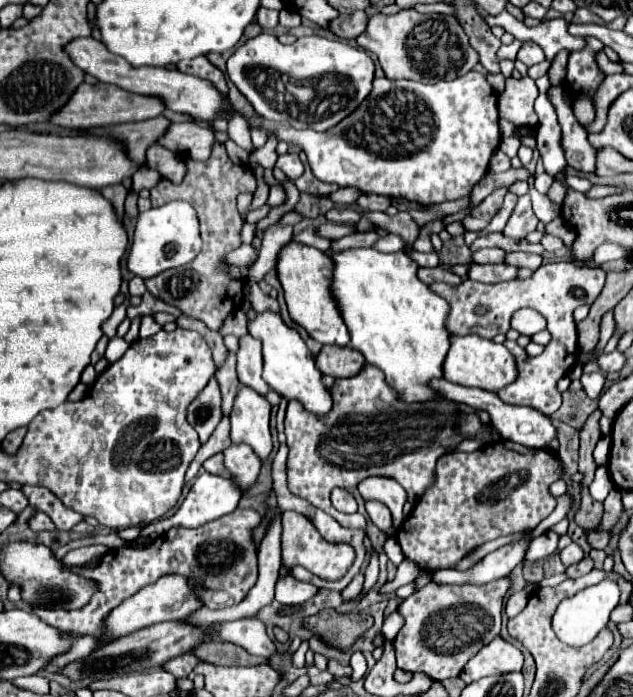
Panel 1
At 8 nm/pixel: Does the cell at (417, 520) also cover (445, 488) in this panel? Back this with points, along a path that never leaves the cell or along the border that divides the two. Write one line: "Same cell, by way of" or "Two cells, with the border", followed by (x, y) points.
Same cell, by way of (451, 509)

